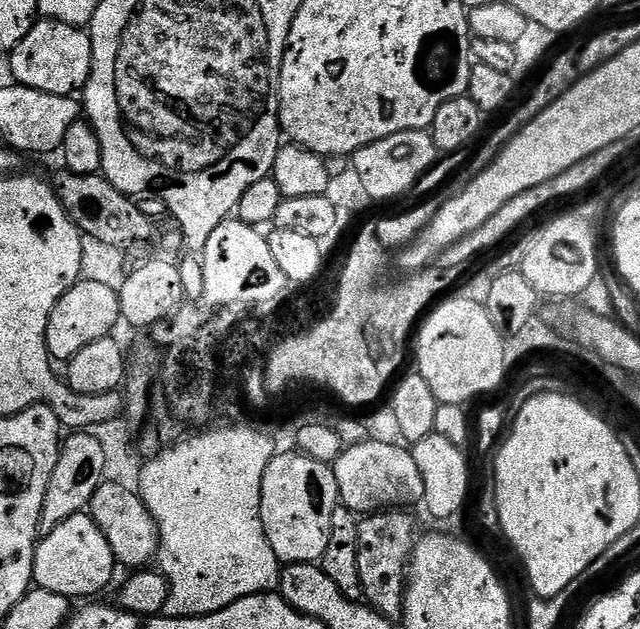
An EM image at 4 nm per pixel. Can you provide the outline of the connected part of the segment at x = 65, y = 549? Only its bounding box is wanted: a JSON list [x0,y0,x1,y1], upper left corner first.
[33,512,116,600]

